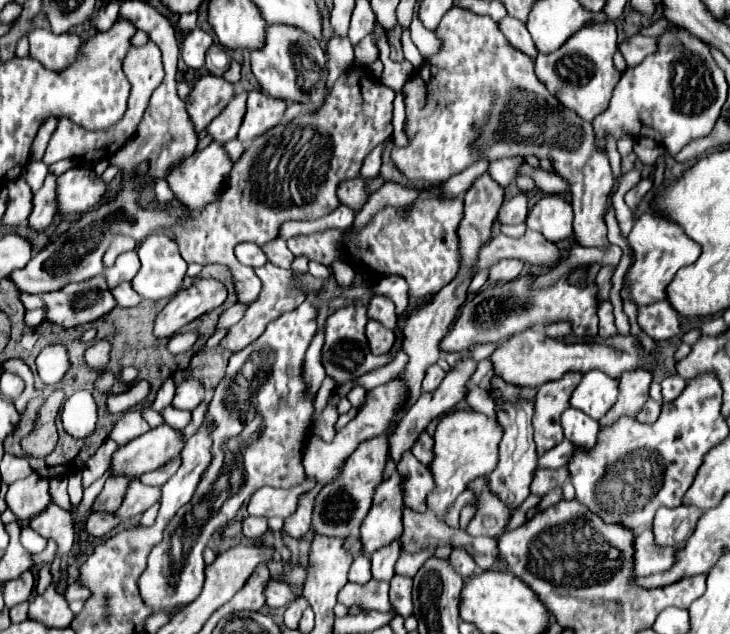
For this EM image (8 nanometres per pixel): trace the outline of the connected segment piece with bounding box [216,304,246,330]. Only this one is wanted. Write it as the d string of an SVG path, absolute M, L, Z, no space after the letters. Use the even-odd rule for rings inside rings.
M234 304L232 308L226 308L220 318L218 318L218 324L216 324L216 330L222 330L222 328L230 328L232 324L236 324L246 312L246 306L244 304Z

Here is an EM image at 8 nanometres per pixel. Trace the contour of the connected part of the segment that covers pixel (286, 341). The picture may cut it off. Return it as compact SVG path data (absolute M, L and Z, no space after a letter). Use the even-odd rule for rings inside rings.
M306 300L296 310L272 320L256 342L230 358L226 376L214 388L214 396L208 402L206 428L212 436L212 462L204 472L206 478L200 480L194 498L174 516L168 532L164 532L164 540L152 548L148 566L140 576L140 594L152 604L154 612L188 606L196 600L204 584L206 568L202 552L212 534L222 530L236 516L248 496L262 486L294 488L302 484L302 454L314 414L314 396L306 392L308 384L302 376L302 368L306 350L318 330L316 316L318 306ZM246 362L254 366L246 404L244 408L228 410L224 404L228 386L232 386ZM232 440L242 440L240 448L228 448Z

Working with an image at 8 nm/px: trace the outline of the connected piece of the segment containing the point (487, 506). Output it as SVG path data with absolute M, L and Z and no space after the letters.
M486 478L474 480L468 486L474 492L478 492L478 496L480 496L480 504L478 504L480 510L470 520L470 524L466 526L466 532L472 534L472 536L498 538L504 532L504 526L506 526L512 510L504 508L504 504L500 504L500 500L496 500L496 496L492 496L492 492L488 492L488 480Z

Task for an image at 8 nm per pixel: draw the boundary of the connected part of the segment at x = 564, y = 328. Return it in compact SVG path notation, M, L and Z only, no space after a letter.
M552 322L552 324L548 324L548 328L546 328L546 336L550 336L550 338L568 336L568 332L570 332L570 324L568 324L568 322Z

